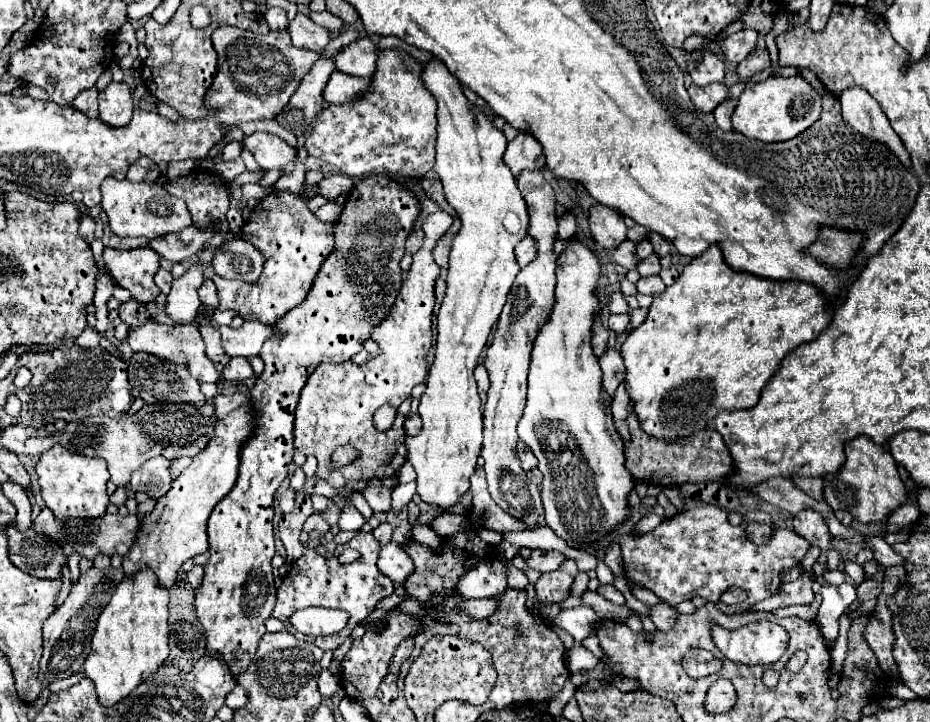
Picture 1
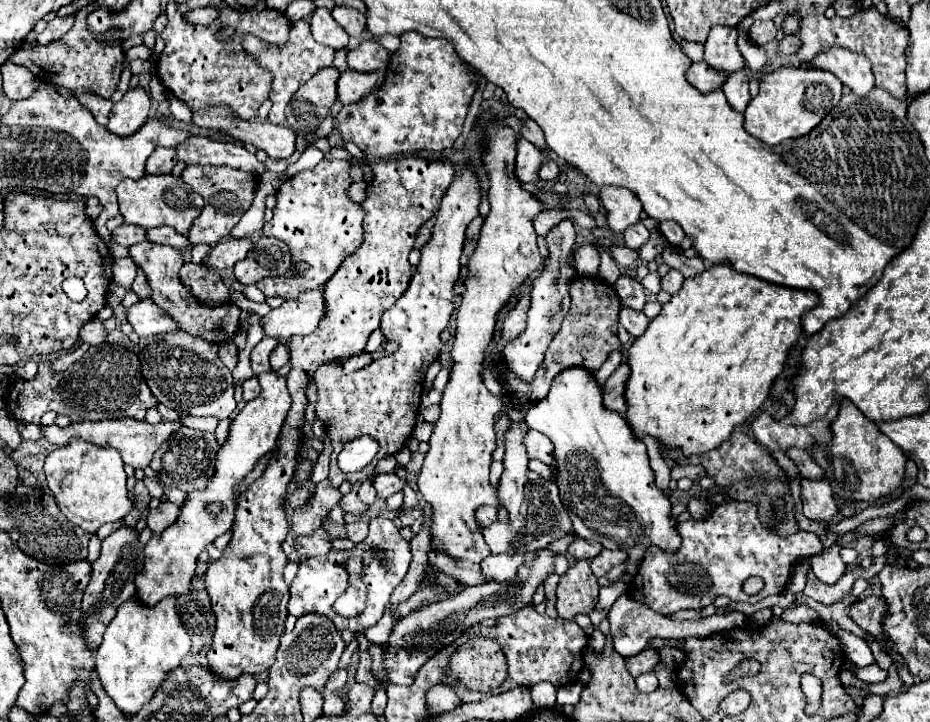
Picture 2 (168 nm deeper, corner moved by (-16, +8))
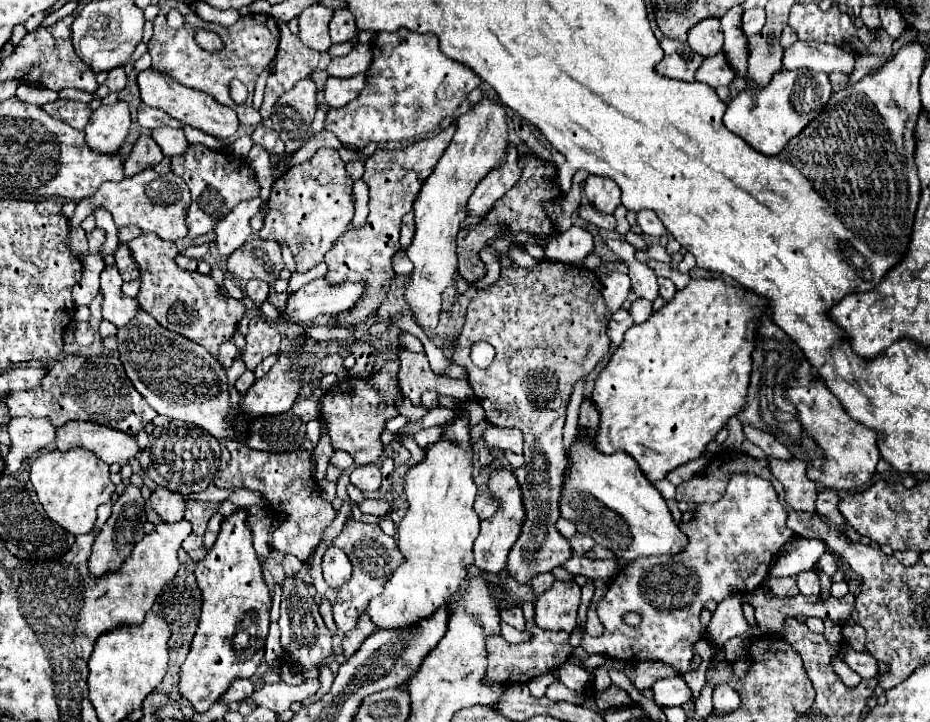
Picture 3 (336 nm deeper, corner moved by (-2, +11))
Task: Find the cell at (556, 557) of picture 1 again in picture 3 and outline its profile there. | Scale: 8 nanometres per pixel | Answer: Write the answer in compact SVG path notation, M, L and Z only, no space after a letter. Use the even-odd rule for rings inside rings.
M578 532L572 538L568 538L568 542L570 542L570 548L572 548L574 556L584 556L594 546L594 540L590 540L586 534L578 534Z

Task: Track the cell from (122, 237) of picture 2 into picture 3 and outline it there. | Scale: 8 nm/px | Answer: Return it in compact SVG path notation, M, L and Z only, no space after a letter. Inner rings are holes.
M94 228L92 232L86 234L88 236L88 246L90 246L90 254L100 254L102 244L106 240L106 232L102 228Z

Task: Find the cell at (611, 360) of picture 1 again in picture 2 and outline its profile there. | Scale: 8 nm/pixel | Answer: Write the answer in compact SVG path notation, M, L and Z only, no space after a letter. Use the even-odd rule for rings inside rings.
M622 363L606 381L604 389L602 389L602 403L604 407L608 407L610 411L616 411L620 415L626 413L626 401L624 401L624 385L628 379L630 367L626 367L626 363Z

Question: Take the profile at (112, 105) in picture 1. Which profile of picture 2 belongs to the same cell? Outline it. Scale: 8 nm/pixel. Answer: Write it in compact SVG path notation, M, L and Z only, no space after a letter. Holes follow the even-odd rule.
M140 87L128 89L128 93L118 103L114 103L106 129L118 137L130 137L146 123L148 109L150 99L146 91Z

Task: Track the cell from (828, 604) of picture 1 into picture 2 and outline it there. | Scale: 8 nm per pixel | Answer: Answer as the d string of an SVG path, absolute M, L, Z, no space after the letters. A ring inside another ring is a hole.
M840 629L838 631L838 639L840 639L840 645L842 645L842 651L848 659L852 659L858 667L868 667L872 663L876 663L868 643L862 639L862 637L856 637L852 635L850 631L846 629Z

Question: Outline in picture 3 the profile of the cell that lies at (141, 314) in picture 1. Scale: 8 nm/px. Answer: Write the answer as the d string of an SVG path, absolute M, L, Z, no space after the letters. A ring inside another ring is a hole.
M120 244L120 246L118 246L114 258L116 258L116 268L118 268L118 272L122 274L124 282L130 282L130 280L138 280L138 278L140 278L138 266L136 266L134 258L130 256L130 250L126 248L126 244Z

